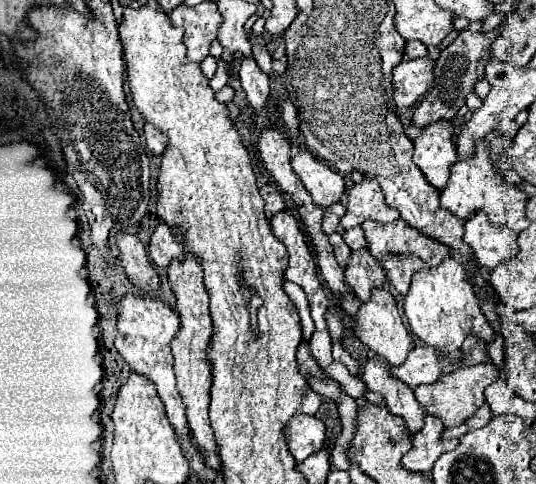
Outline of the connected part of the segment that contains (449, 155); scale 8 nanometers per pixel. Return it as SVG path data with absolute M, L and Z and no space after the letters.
M437 120L427 124L421 128L413 144L413 162L437 190L443 190L449 180L449 166L457 160L453 120Z

